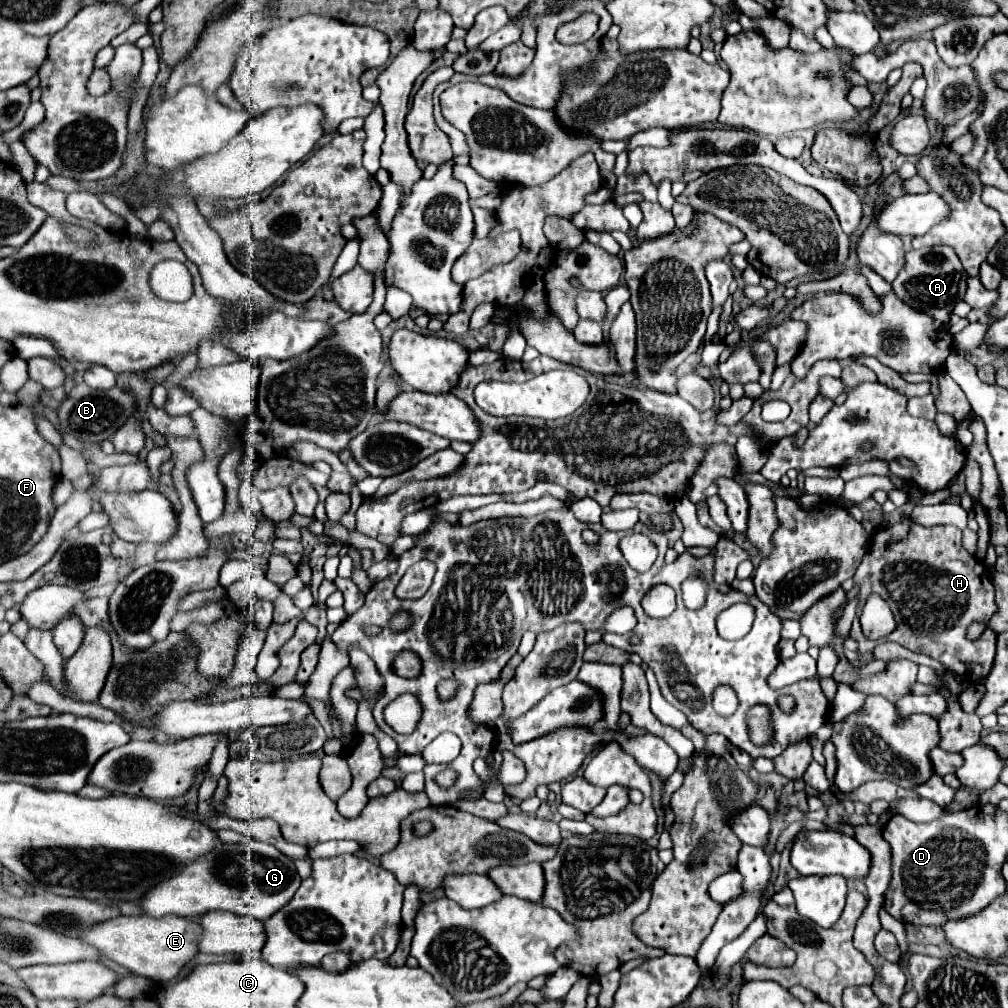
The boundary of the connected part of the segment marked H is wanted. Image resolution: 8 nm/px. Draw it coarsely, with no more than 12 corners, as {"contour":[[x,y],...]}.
{"contour":[[956,526],[882,528],[856,578],[888,640],[988,678],[998,606]]}

